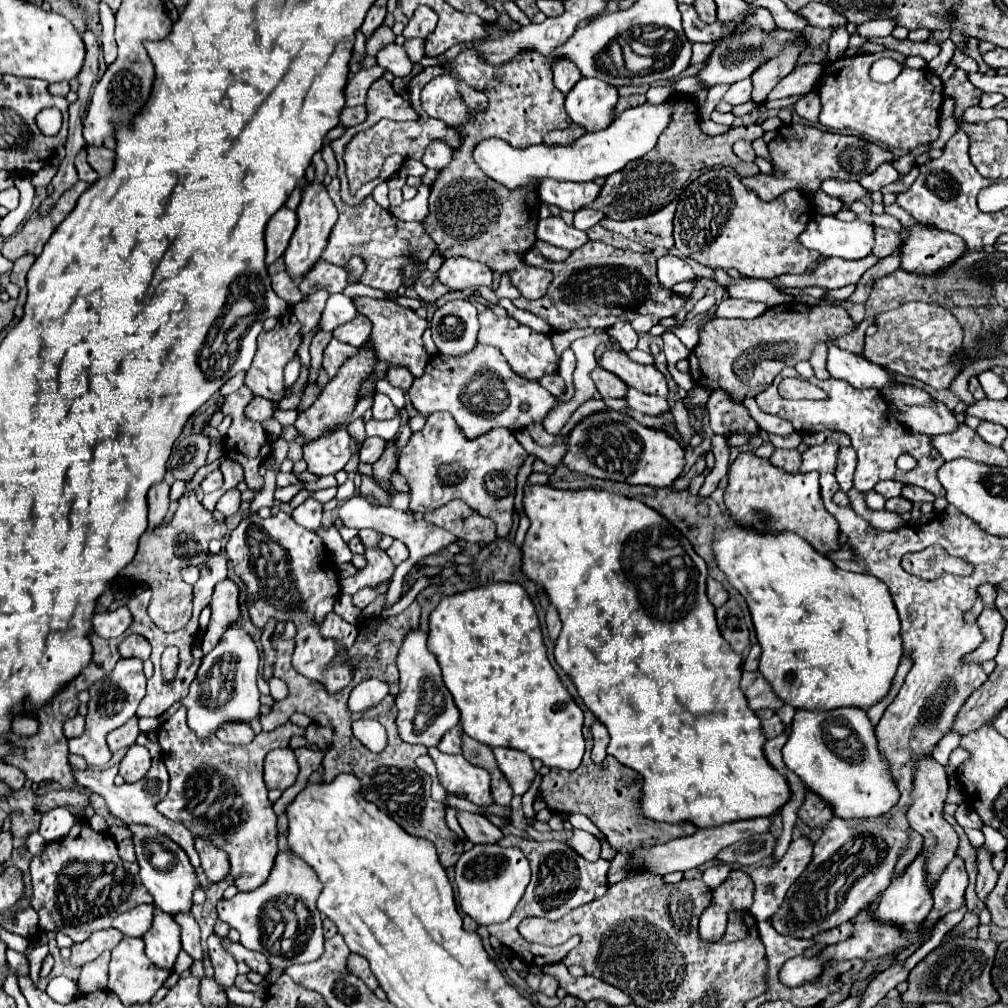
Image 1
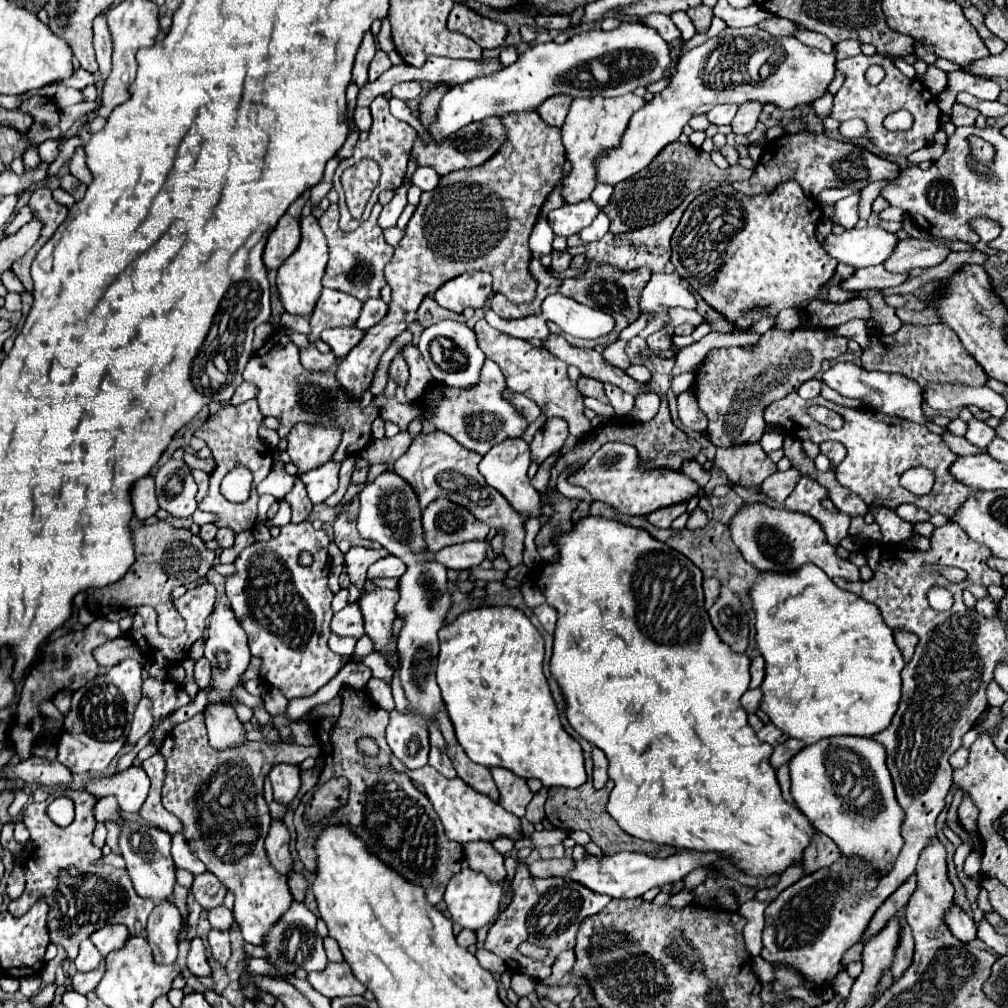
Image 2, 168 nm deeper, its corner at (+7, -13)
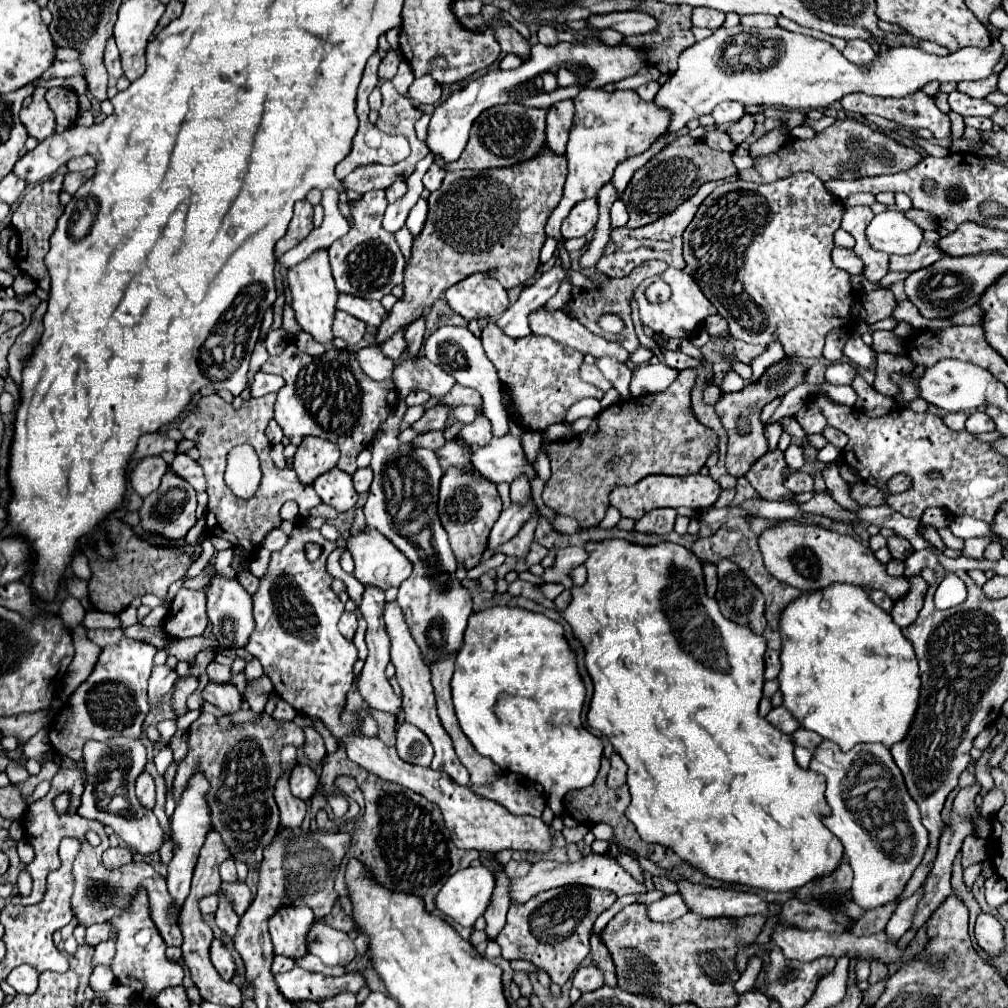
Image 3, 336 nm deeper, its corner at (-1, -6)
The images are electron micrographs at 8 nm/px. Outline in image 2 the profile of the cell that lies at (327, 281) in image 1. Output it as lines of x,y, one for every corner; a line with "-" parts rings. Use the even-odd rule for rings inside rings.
323,289
319,301
315,303
315,309
309,317
309,325
311,325
309,341
315,343
321,337
323,329
353,325
359,317
361,307
363,307
363,303
359,303
355,297
351,297
343,291

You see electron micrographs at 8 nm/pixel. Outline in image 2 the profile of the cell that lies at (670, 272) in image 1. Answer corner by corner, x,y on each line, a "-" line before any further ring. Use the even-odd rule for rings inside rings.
653,273
653,277
649,279
647,287
641,293
639,299
641,311
655,311
657,319
649,321
649,325
639,333
639,337
647,339
651,333
659,331
667,321
669,315
667,311
671,307
685,307
685,309
695,309
697,301
693,297
693,293
689,291
687,283
677,275
677,273

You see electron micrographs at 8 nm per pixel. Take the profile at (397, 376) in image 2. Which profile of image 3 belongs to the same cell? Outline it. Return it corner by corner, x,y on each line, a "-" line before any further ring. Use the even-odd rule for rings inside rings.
417,318
415,322
411,322
407,326
405,332
405,340
407,340
407,354
409,356
417,356
419,348
423,346
423,338
425,338
425,318

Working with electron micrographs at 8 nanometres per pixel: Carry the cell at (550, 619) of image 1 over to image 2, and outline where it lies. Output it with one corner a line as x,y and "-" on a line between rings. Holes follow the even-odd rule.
543,603
541,607
535,609
535,615
537,615
537,619
541,621
543,629
545,629
547,633
553,633
553,629
555,629
555,621
557,621
557,611
551,609
551,605

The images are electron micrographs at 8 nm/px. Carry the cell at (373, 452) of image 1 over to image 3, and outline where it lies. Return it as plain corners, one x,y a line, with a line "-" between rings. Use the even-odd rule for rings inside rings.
359,468
355,474
353,474
353,486
359,494
367,492
369,486
371,486
371,480
373,480
373,472
369,468

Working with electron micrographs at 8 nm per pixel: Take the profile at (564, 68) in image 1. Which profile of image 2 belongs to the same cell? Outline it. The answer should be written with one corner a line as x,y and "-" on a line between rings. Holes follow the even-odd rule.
549,97
547,101
543,101
543,105
539,105
539,115
545,123
561,127
565,121
565,115
569,111
571,105
571,97

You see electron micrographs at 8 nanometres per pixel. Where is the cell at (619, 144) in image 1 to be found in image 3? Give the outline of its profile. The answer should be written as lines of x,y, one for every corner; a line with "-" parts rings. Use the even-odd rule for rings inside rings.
719,28
713,36
693,44
679,56
679,68
669,80
661,86
655,104
671,110
671,124
665,134
681,130
689,120
699,118
701,114
711,114
711,110
725,100
737,100
745,106
775,106
775,108
789,108
789,110
821,110
829,104
841,100
845,94
861,92
869,96
881,98
905,98
921,90
929,82
963,82
963,80
983,80
993,72
995,62
1003,54
1003,46
999,40
993,40
987,48
961,48
949,56
937,56
923,52
921,48
913,46
895,46
887,48
885,52
877,52
877,58
869,64
857,66
849,62
839,50
835,50
829,42
793,34
783,28

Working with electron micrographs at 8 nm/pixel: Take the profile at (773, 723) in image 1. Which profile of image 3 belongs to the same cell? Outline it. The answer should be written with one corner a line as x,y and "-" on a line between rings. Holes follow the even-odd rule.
785,706
773,708
773,710
767,714
767,720
769,720
773,726
777,726
779,730
783,730
785,734
793,734
793,732
799,728
797,718
795,718

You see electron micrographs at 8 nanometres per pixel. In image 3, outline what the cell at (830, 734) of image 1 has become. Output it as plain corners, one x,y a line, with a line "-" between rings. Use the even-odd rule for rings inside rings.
821,742
817,754
831,756
829,762
811,760
811,770
823,774
827,780
825,798
831,808
831,816
823,822
839,836
845,846
845,856
855,872
851,898
863,910
875,910
889,902
895,902
915,868
921,864
927,850
929,834
921,824
919,808
907,794
901,770
893,762
889,750
881,744
859,744
849,752
841,752
833,742
-
861,766
867,766
869,778
875,778
875,790
849,790
847,782
853,778

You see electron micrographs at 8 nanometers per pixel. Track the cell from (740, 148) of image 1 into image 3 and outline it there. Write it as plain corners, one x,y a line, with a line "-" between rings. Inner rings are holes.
707,130
701,140
707,142
707,146
711,146
713,150
723,150
723,152
735,150
735,144
731,142
731,138
723,130

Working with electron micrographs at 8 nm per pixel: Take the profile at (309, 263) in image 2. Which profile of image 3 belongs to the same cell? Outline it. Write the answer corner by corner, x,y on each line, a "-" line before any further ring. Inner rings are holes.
317,250
313,252
307,260
303,260
301,264
297,264
295,268
289,270
287,274
289,286
291,286
291,294
293,294
293,310
295,310
295,318
301,326
303,332
309,332
313,336
315,342
319,344
329,344
333,340
333,332
331,332
331,324
333,324
333,316
335,316
335,302
337,302
337,288
331,276
331,268
329,268
329,256
327,250

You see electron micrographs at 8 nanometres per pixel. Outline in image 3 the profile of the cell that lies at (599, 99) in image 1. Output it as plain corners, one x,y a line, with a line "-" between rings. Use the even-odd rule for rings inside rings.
587,88
587,90
581,90
573,102
575,102
575,124
571,128
567,154
565,154
567,166
569,166
565,194
561,202
557,204
557,208
551,212
545,226
545,234
557,240
559,258
569,258
569,252
563,248
561,224
571,212
571,208
581,200
597,196
599,188
611,180
615,166
631,156
639,156
645,150
649,150
649,146
661,134
665,134
671,120
669,110
663,110
661,106
655,106
653,102
641,100
635,90
605,92
605,90

